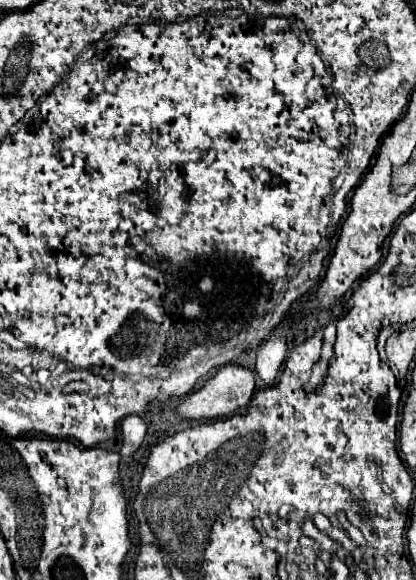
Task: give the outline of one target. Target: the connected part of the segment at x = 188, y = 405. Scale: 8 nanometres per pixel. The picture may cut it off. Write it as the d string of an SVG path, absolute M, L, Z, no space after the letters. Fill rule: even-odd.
M222 366L200 390L186 396L186 400L176 408L182 418L222 418L232 414L236 408L246 406L254 394L254 376L248 368L242 366Z

